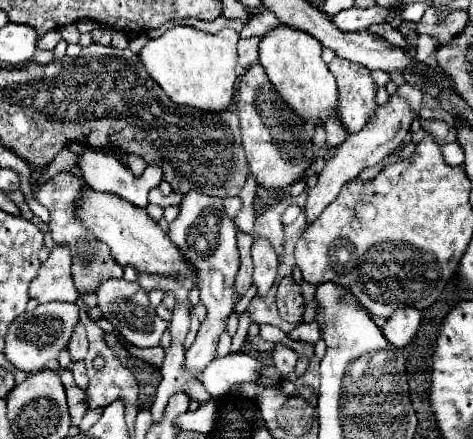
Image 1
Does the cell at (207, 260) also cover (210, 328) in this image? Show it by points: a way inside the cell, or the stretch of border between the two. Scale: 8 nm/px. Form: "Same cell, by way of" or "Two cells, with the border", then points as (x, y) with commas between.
Same cell, by way of (207, 298), (212, 316)

